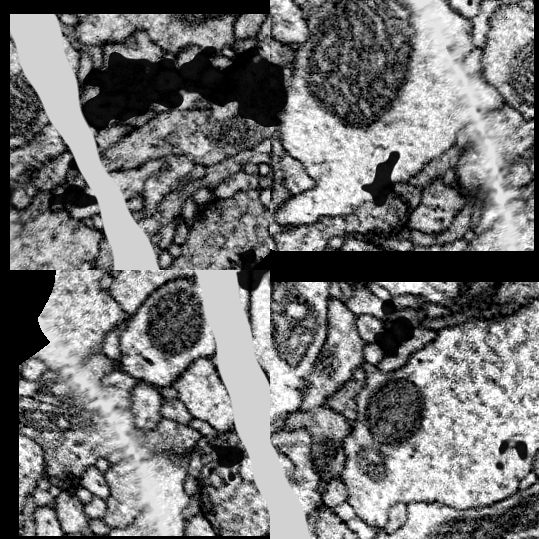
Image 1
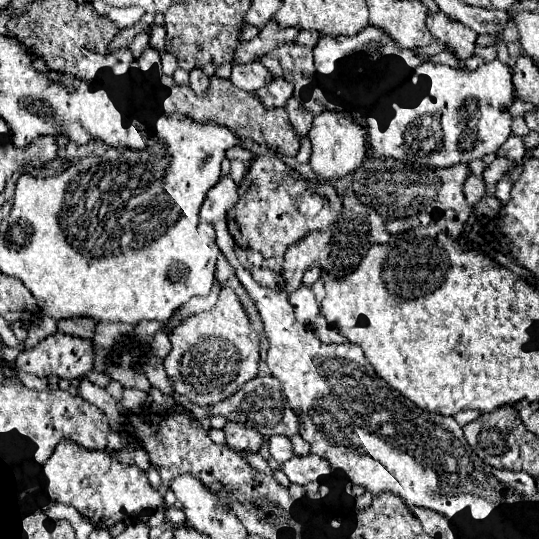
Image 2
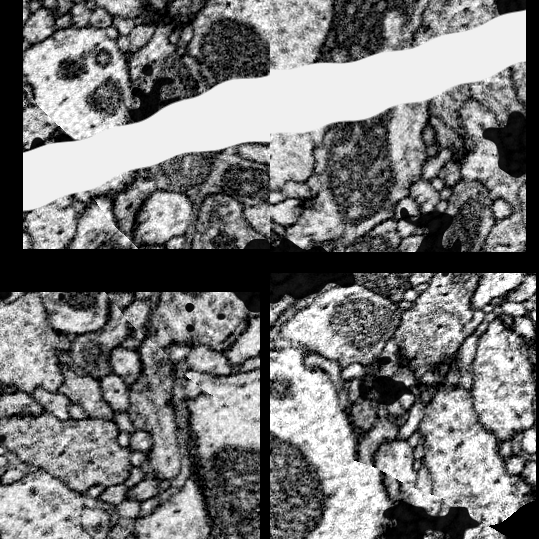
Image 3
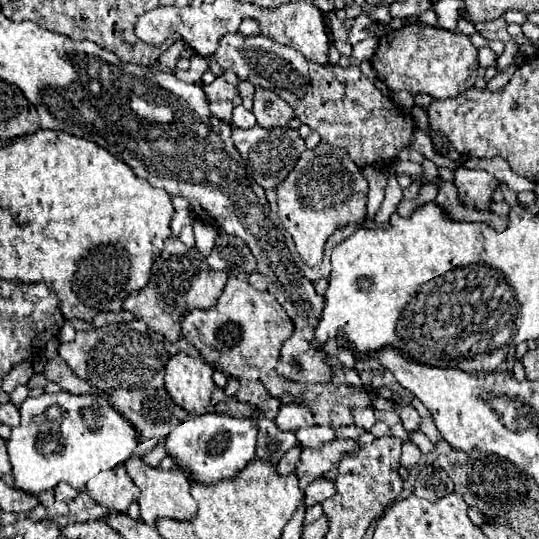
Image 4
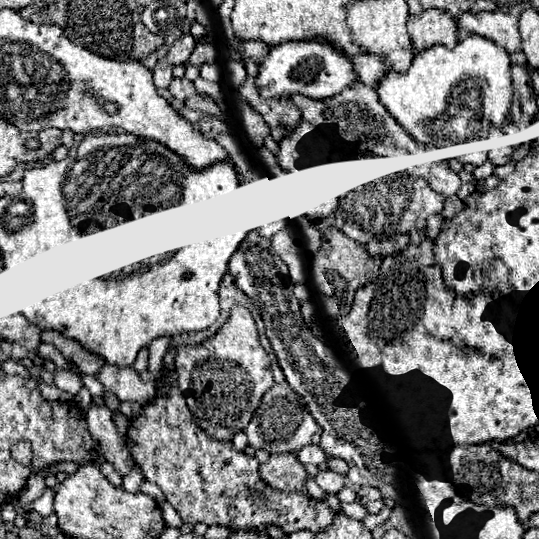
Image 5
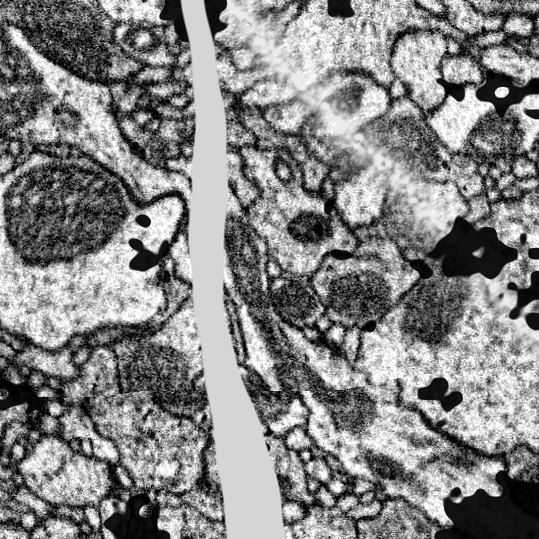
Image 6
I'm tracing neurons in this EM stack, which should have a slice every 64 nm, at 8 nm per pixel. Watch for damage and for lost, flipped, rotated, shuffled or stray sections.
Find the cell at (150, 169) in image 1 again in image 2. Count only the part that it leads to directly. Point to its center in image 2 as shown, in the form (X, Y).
(207, 514)

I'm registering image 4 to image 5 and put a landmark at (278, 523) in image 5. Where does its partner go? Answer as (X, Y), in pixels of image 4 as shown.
(269, 52)

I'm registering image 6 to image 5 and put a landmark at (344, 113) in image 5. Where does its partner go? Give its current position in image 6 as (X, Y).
(382, 137)

